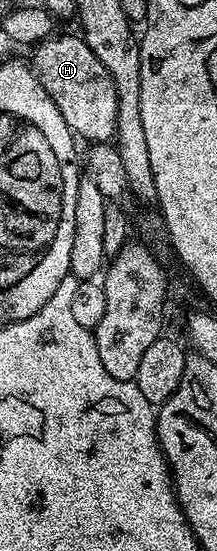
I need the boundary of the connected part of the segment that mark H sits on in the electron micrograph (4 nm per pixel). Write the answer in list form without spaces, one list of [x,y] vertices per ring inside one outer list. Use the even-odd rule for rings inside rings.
[[[55,34],[49,40],[41,40],[33,49],[34,60],[32,67],[38,75],[38,81],[44,86],[44,90],[56,102],[56,110],[64,114],[64,122],[68,122],[70,131],[79,141],[86,140],[90,144],[105,144],[114,140],[116,130],[116,82],[112,82],[112,74],[104,70],[104,62],[92,54],[92,50],[86,45],[81,35],[61,36]]]

